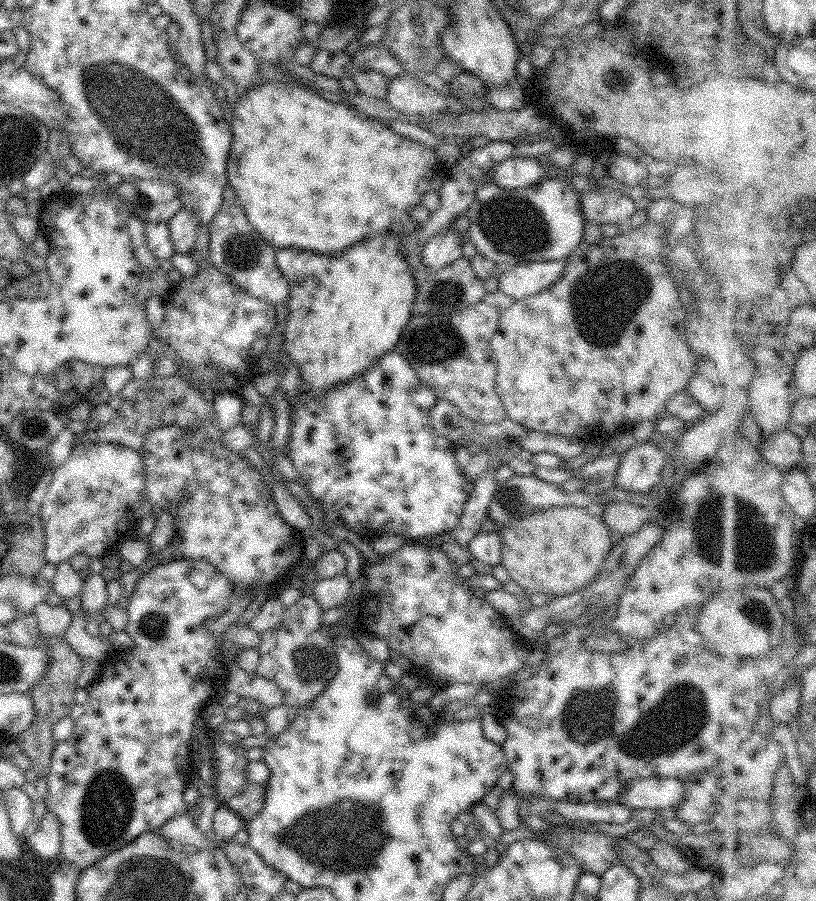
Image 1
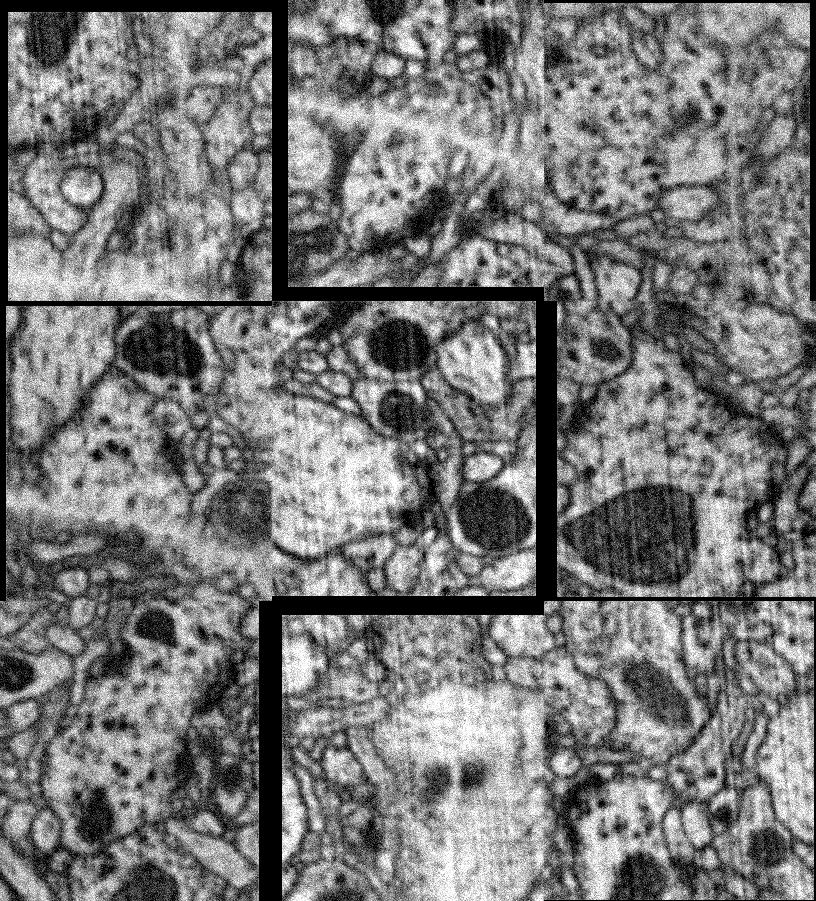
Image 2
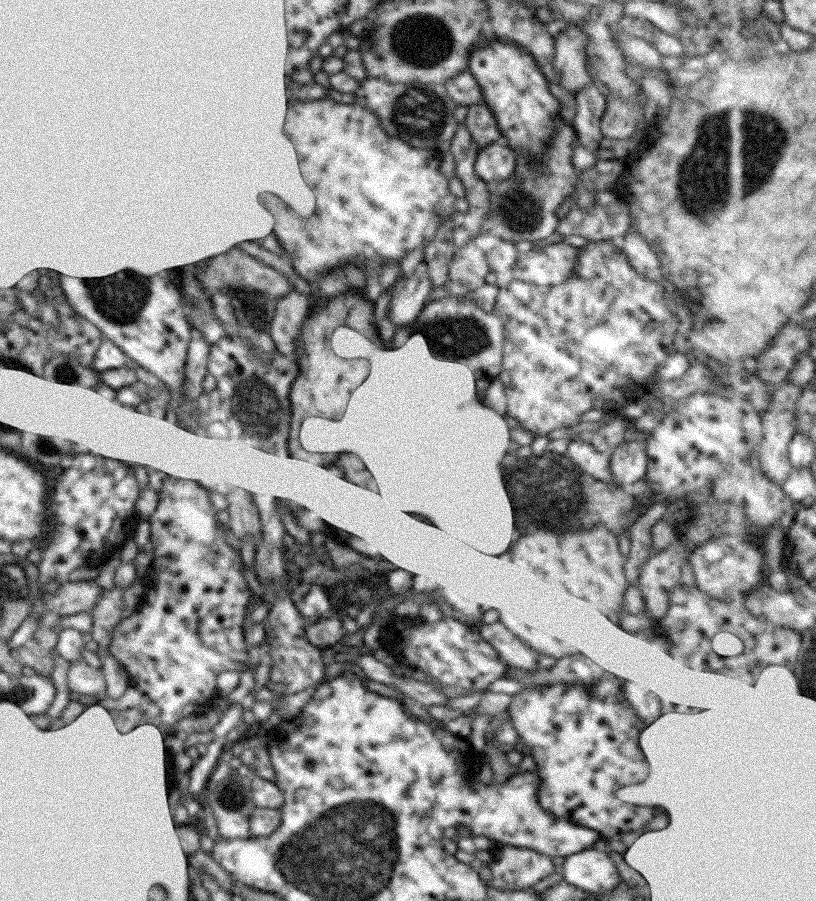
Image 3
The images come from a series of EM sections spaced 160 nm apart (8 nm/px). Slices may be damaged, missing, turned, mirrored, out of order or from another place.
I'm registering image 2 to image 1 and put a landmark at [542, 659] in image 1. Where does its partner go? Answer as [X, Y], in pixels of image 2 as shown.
[546, 63]

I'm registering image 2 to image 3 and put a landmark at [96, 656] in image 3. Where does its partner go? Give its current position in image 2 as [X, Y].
[101, 637]

